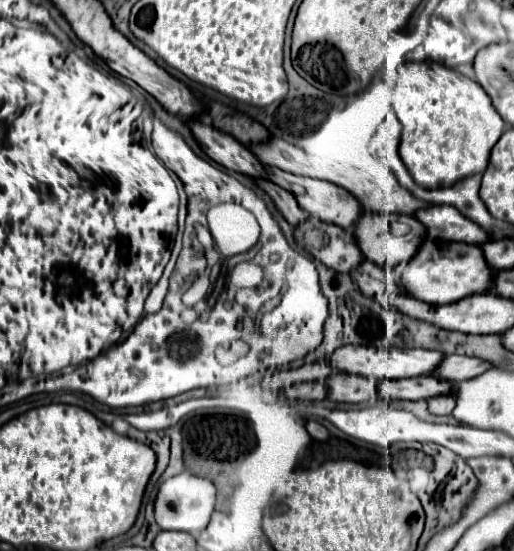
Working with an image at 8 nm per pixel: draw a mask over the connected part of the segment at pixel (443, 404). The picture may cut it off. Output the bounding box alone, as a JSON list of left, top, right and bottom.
[427,397,455,415]

